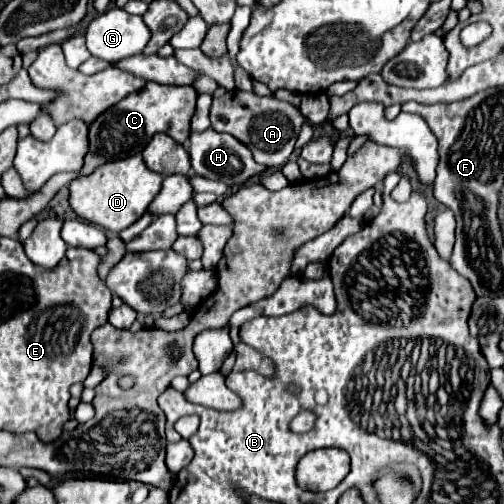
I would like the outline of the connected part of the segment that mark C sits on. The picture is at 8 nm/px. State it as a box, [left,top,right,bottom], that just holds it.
[80,81,198,175]

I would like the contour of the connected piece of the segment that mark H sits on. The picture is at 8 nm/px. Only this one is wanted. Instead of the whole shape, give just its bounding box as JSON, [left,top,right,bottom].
[190,129,268,187]

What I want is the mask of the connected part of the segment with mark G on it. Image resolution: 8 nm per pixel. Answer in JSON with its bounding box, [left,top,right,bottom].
[86,9,150,63]

